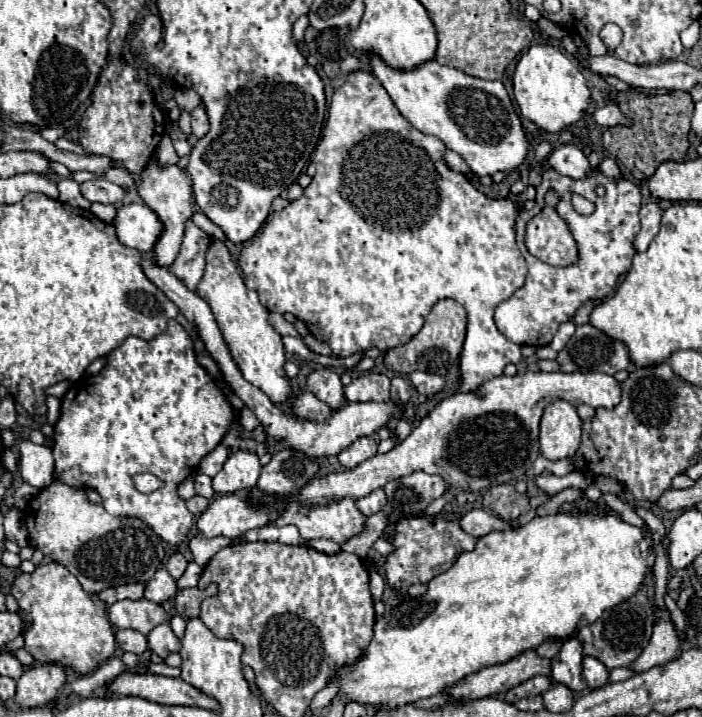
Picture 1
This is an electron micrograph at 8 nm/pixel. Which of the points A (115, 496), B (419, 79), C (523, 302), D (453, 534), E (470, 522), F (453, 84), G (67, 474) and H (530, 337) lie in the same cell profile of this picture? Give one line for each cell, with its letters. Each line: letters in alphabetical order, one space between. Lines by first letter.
A G
B F
C H
D
E

